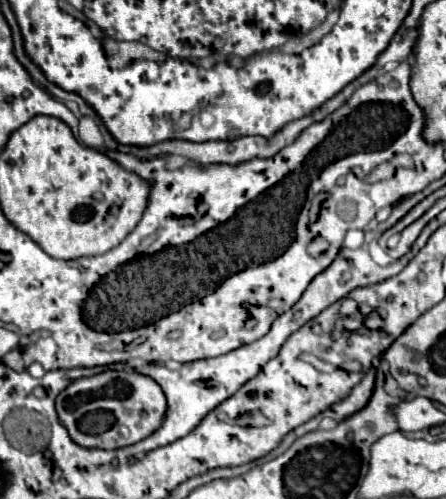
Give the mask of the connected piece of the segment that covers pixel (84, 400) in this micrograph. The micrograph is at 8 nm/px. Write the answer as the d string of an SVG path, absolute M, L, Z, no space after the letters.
M105 370L101 374L79 378L71 382L55 398L61 424L67 428L71 440L83 448L115 450L131 446L149 434L153 434L167 410L165 394L161 386L139 372L115 372Z

